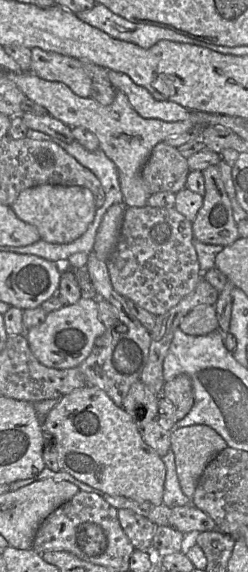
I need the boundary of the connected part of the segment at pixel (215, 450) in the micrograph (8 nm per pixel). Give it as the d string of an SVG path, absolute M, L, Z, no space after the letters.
M203 424L175 428L170 433L176 475L185 496L192 499L208 463L228 445L211 427Z

